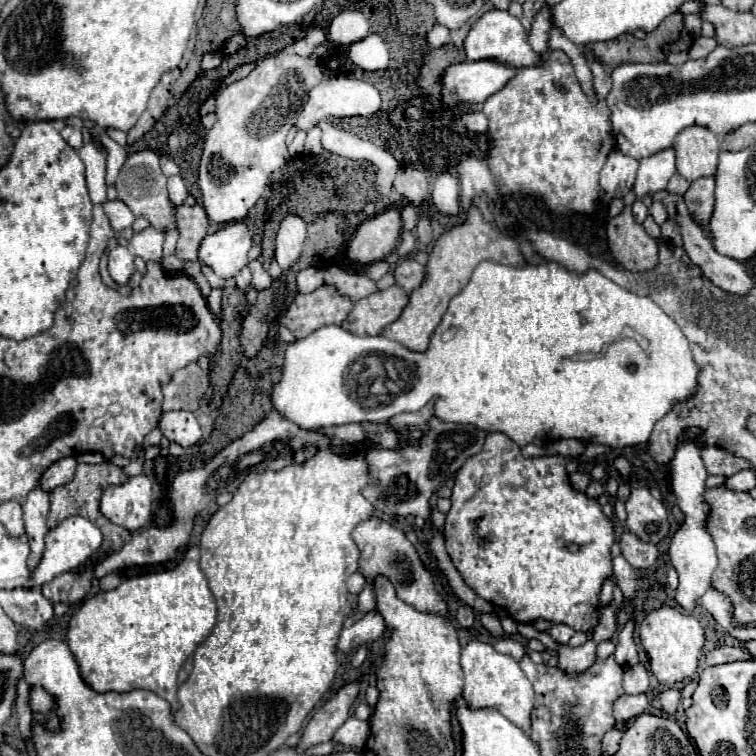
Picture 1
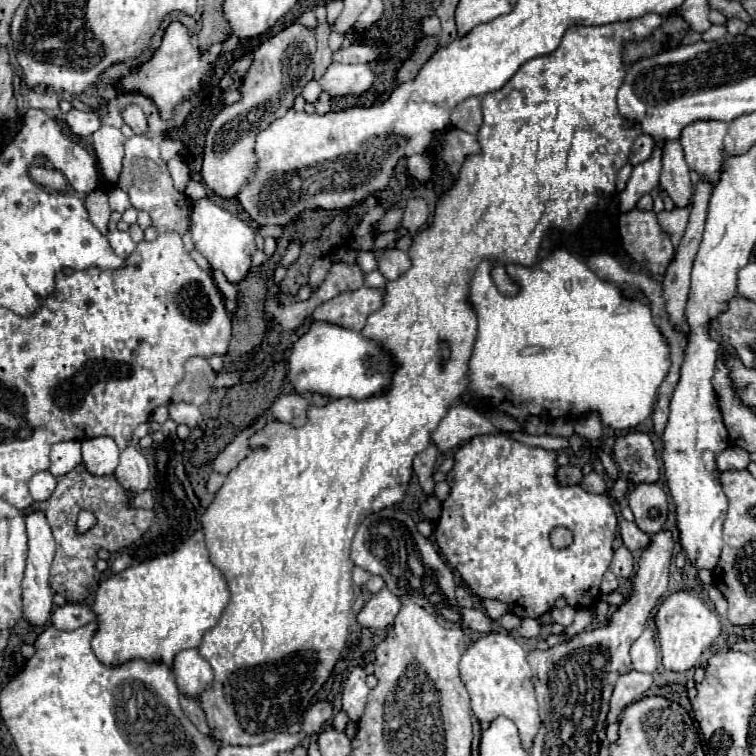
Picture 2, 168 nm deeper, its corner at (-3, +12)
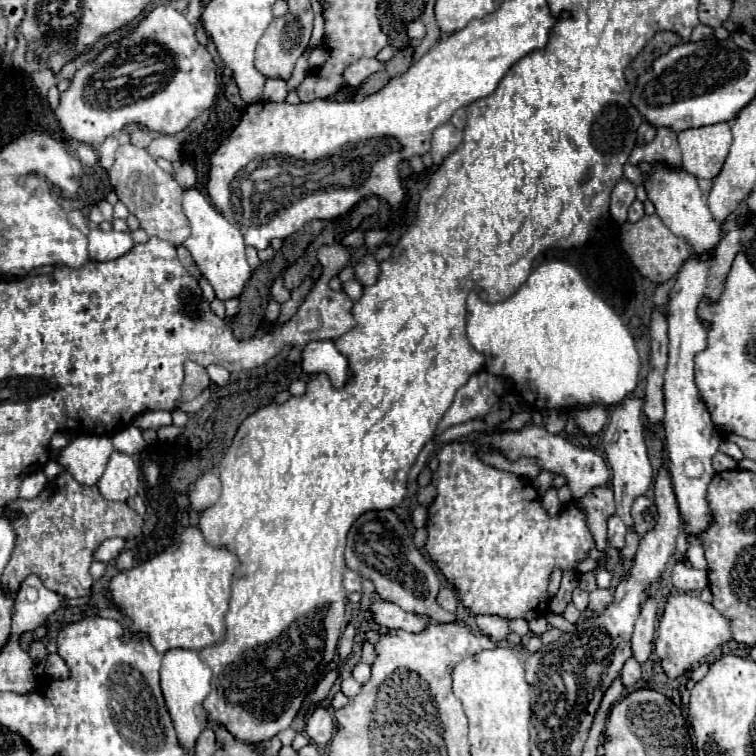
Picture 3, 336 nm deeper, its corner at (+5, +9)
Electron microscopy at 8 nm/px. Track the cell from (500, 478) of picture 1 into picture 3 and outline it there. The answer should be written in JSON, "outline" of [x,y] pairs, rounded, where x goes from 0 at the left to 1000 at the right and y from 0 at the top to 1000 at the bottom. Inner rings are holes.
{"outline":[[[606,583],[593,586],[593,589],[587,589],[587,591],[579,597],[579,610],[582,610],[582,615],[579,615],[579,620],[574,623],[574,631],[571,631],[571,639],[577,642],[579,655],[577,655],[577,660],[571,663],[571,668],[566,671],[566,694],[563,694],[563,697],[566,697],[566,716],[563,716],[563,724],[561,724],[561,726],[566,729],[566,734],[569,734],[569,739],[577,745],[577,750],[587,758],[587,763],[603,776],[611,800],[614,800],[624,813],[659,813],[659,816],[667,816],[667,819],[685,819],[685,816],[688,816],[688,819],[696,819],[696,821],[709,819],[709,816],[717,816],[717,813],[722,813],[725,798],[728,798],[728,790],[725,790],[725,766],[728,766],[730,753],[733,753],[733,750],[741,750],[743,755],[749,755],[749,753],[762,753],[765,745],[767,745],[772,737],[778,737],[778,729],[786,726],[786,713],[783,713],[783,705],[780,705],[780,700],[778,700],[778,694],[775,694],[772,676],[767,676],[765,671],[751,668],[751,671],[746,671],[746,673],[741,676],[741,681],[735,681],[735,684],[722,681],[720,673],[717,673],[717,668],[714,668],[712,652],[709,652],[709,647],[704,644],[704,639],[701,639],[698,634],[693,634],[693,631],[688,631],[688,628],[680,628],[680,626],[669,626],[669,623],[653,620],[653,618],[638,612],[635,604],[632,604],[632,597],[635,597],[635,594],[630,594],[627,589],[622,589],[622,586],[606,586]]]}

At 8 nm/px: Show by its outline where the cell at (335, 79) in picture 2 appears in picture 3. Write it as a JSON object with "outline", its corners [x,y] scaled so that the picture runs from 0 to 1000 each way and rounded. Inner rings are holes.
{"outline":[[[476,78],[466,89],[460,89],[460,94],[455,94],[455,104],[460,107],[463,115],[474,115],[489,99],[495,99],[497,94],[503,94],[505,89],[508,89],[508,83],[503,83],[500,78]]]}

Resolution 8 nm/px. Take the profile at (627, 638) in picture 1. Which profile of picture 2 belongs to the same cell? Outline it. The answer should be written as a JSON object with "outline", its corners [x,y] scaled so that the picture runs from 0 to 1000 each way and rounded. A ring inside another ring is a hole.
{"outline":[[[820,722],[815,730],[812,730],[812,741],[807,746],[807,754],[817,762],[817,765],[828,765],[836,770],[836,757],[839,757],[839,733],[828,725],[828,722]]]}

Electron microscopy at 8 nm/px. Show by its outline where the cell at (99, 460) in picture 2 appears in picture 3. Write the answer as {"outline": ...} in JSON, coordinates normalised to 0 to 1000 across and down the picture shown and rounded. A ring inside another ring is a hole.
{"outline":[[[108,575],[95,581],[69,602],[106,642],[127,642],[138,626],[146,599],[151,597],[143,578]]]}

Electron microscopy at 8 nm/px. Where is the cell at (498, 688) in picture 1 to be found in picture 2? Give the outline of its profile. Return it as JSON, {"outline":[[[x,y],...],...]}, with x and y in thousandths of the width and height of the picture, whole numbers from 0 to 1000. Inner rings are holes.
{"outline":[[[643,839],[619,854],[608,873],[608,889],[624,926],[624,942],[635,952],[638,963],[643,963],[656,947],[672,947],[683,955],[693,989],[701,989],[714,963],[714,947],[696,860],[672,839]]]}

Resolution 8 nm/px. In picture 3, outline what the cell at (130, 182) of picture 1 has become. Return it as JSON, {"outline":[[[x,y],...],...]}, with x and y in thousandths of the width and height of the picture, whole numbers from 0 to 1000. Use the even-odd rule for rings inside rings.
{"outline":[[[175,189],[159,192],[143,231],[148,247],[156,255],[156,263],[172,276],[196,311],[206,311],[217,319],[225,319],[228,324],[241,324],[241,319],[251,311],[251,295],[241,282],[241,247],[225,229],[209,221],[193,197],[183,197]]]}

